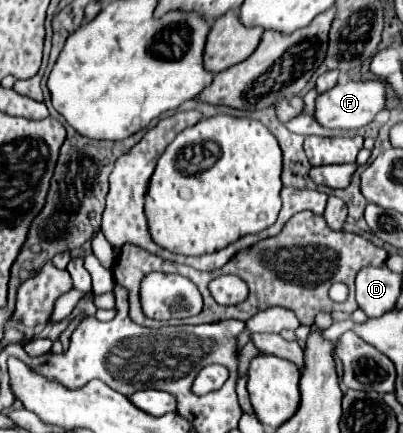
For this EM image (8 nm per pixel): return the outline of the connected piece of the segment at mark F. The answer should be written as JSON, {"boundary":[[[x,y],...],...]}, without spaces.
{"boundary":[[[348,81],[338,83],[326,93],[318,93],[314,119],[326,129],[352,131],[368,125],[374,119],[374,115],[382,109],[384,109],[384,85],[380,81]]]}

